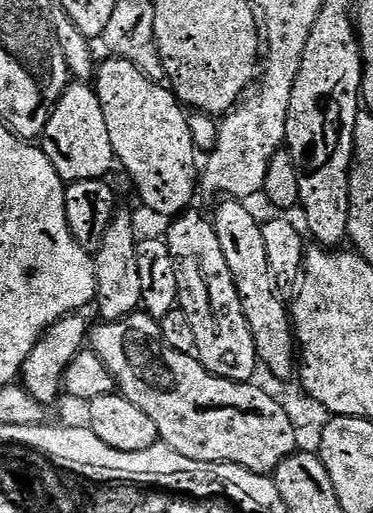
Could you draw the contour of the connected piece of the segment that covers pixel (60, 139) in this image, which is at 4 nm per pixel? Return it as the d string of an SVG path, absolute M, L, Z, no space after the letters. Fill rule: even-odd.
M75 81L64 90L59 103L49 117L41 136L43 152L49 157L53 169L64 181L83 179L102 180L106 171L116 166L113 145L109 141L109 129L105 125L105 113L101 113L101 101L86 82Z

